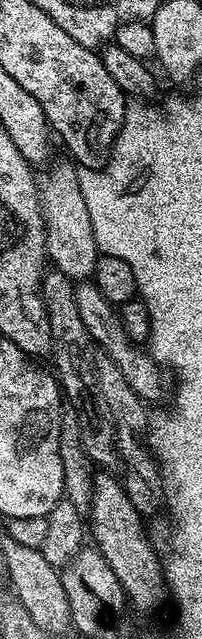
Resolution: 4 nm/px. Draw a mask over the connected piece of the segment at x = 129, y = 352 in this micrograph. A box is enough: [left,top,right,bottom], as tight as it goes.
[73,280,170,402]

